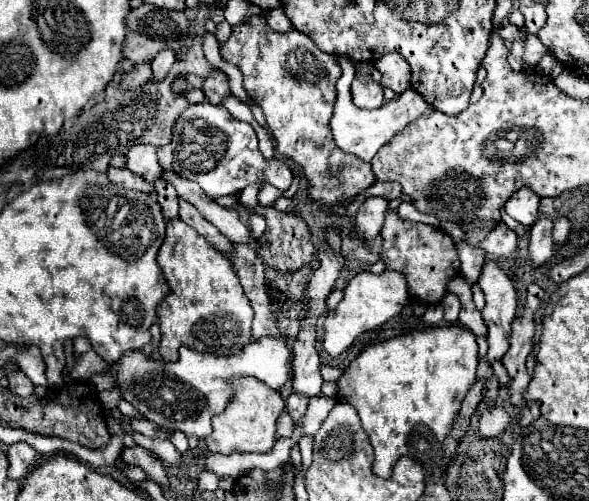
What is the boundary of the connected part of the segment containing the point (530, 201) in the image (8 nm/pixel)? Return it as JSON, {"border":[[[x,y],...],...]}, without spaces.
{"border":[[[521,188],[507,200],[505,212],[517,222],[531,226],[539,214],[539,196],[529,188]]]}

